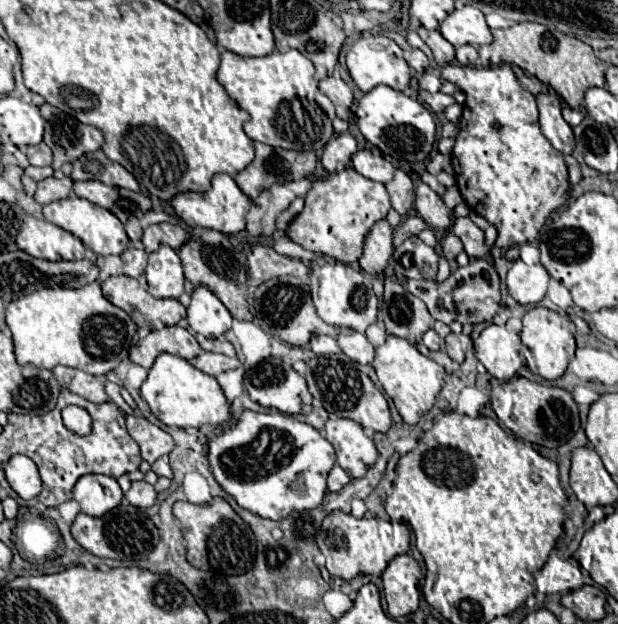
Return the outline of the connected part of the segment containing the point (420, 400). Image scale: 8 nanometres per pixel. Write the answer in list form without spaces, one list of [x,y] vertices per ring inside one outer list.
[[[395,335],[387,337],[387,341],[375,351],[375,359],[371,365],[377,371],[379,383],[383,385],[385,393],[393,399],[405,423],[415,425],[435,405],[435,397],[443,387],[445,369],[437,365],[433,359],[421,355],[417,347],[411,345],[407,339],[401,339]]]

